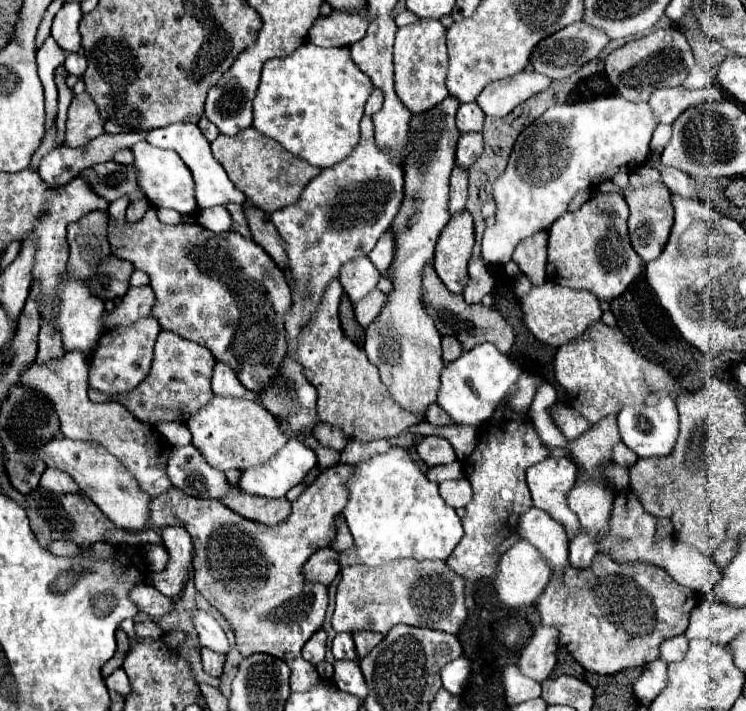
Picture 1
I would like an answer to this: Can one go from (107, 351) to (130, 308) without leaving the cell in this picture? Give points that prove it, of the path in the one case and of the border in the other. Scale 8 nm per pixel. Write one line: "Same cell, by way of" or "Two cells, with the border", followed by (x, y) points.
Two cells, with the border (107, 329), (134, 324), (134, 322), (137, 322), (140, 318), (151, 315)

